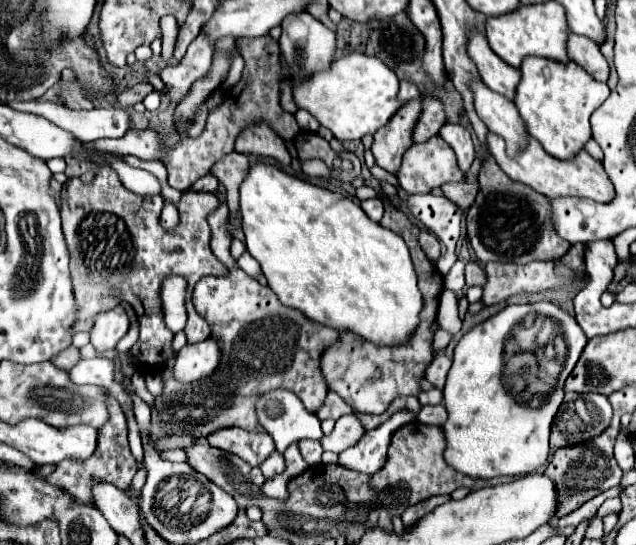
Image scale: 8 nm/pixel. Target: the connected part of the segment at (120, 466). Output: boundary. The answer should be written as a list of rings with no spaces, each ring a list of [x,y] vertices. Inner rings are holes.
[[[107,392],[105,404],[107,404],[107,410],[109,410],[109,420],[99,428],[95,452],[85,460],[71,460],[71,458],[63,460],[56,470],[47,477],[51,484],[59,486],[59,488],[65,488],[67,492],[73,492],[73,496],[77,496],[79,500],[87,500],[87,498],[91,500],[89,486],[93,484],[93,480],[105,480],[105,482],[111,482],[117,488],[125,490],[131,484],[131,480],[133,480],[133,476],[135,476],[135,472],[139,468],[137,462],[131,456],[131,450],[129,450],[125,414],[119,408],[119,402]]]

